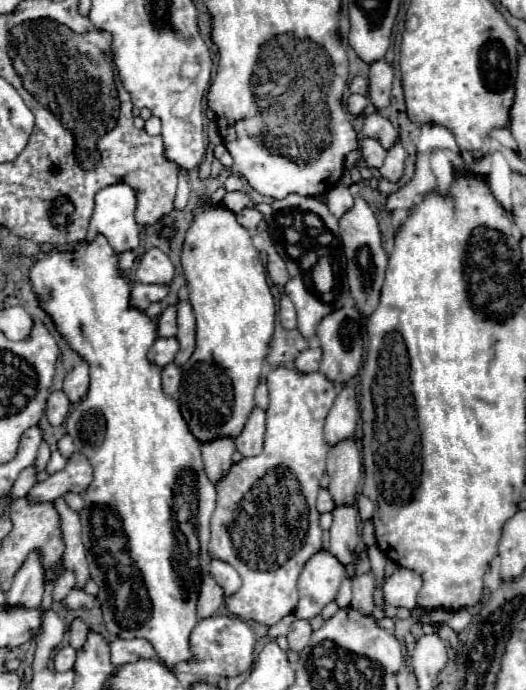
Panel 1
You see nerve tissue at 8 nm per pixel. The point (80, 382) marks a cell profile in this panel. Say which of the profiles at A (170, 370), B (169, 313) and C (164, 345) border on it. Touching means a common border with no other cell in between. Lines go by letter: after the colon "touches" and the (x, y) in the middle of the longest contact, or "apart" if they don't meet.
A: apart
B: apart
C: apart

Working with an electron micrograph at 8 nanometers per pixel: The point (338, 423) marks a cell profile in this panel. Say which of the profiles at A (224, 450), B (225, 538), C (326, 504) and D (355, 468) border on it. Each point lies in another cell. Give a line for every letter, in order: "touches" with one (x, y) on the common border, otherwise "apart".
A: apart
B: touches (326, 416)
C: apart
D: touches (342, 439)

